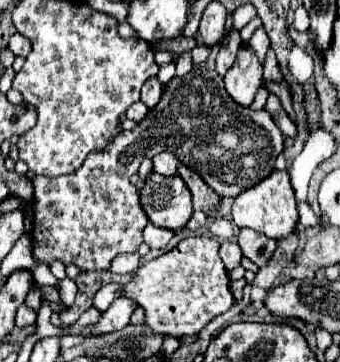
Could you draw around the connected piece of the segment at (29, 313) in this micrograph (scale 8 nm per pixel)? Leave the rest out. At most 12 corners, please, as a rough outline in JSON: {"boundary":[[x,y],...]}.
{"boundary":[[22,304],[16,314],[20,328],[36,324],[34,308]]}

